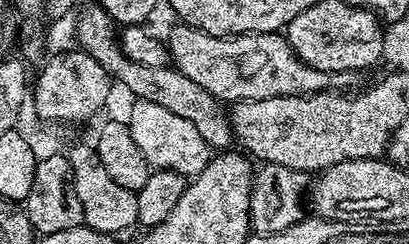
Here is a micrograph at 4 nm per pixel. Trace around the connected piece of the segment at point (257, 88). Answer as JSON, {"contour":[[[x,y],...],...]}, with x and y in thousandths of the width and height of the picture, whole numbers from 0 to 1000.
{"contour":[[[435,98],[411,160],[416,250],[438,303],[489,344],[499,377],[545,426],[623,418],[675,393],[780,385],[785,369],[844,373],[868,348],[863,299],[804,303],[763,279],[724,230],[687,135],[528,148],[474,107]]]}

